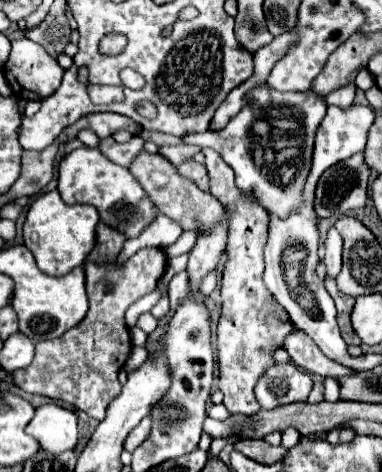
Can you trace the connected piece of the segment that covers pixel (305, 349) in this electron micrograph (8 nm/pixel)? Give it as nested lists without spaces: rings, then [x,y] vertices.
[[[298,328],[286,336],[284,350],[290,354],[290,358],[296,366],[300,366],[302,370],[306,370],[310,374],[318,374],[322,378],[326,378],[326,376],[340,378],[340,376],[356,374],[356,370],[350,370],[350,368],[342,366],[340,362],[324,356],[324,352],[314,344],[314,340]]]

